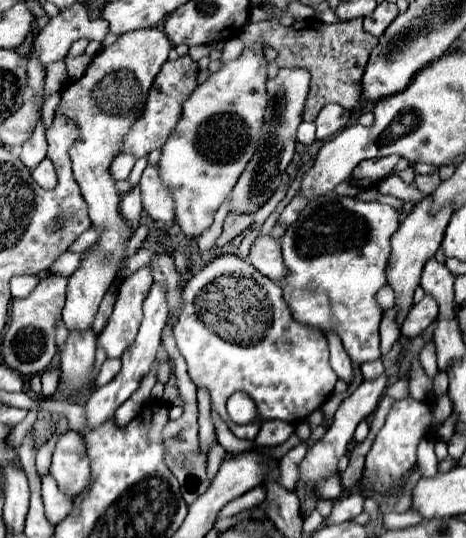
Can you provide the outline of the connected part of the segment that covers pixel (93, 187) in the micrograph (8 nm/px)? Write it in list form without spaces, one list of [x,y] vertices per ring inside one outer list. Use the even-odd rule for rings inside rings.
[[[157,28],[133,30],[109,48],[103,48],[89,64],[83,78],[71,82],[61,92],[61,102],[57,112],[75,118],[79,124],[79,142],[71,148],[73,174],[81,188],[81,194],[89,206],[89,218],[93,228],[101,232],[93,248],[83,256],[79,268],[69,276],[67,302],[63,308],[63,320],[69,330],[87,330],[93,324],[93,316],[99,302],[111,282],[117,278],[119,266],[125,258],[127,244],[131,240],[131,228],[119,212],[121,194],[115,188],[115,180],[109,174],[109,166],[119,152],[119,142],[123,134],[135,124],[135,118],[143,112],[143,102],[153,84],[153,78],[161,70],[171,50],[171,42],[165,32]]]

